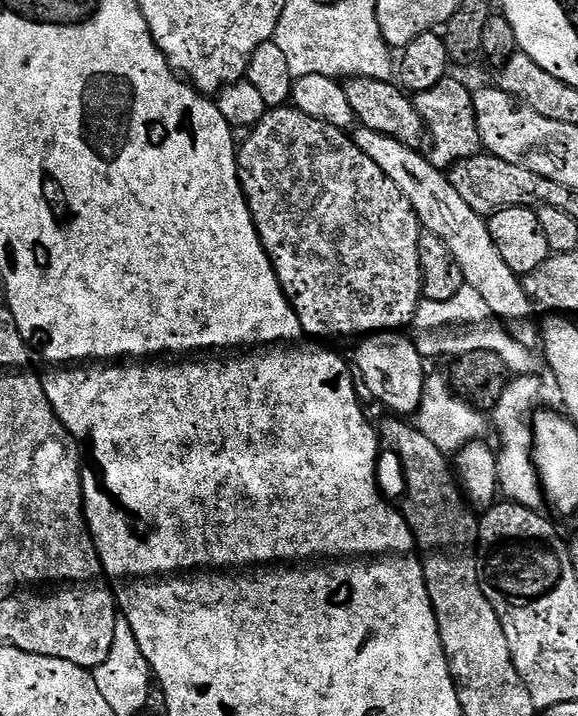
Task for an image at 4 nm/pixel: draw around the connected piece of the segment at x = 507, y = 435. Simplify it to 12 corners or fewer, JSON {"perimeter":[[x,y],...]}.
{"perimeter":[[511,377],[490,420],[497,430],[499,493],[541,511],[531,419],[542,384]]}

